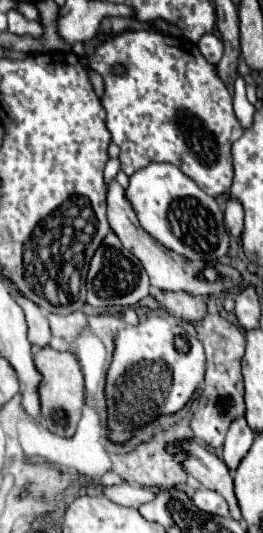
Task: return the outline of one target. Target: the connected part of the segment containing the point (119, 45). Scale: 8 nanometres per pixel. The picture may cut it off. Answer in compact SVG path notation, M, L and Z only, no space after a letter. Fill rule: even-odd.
M151 30L125 32L101 44L91 56L89 66L105 80L105 96L101 98L101 104L107 112L107 128L113 136L113 142L121 148L121 170L127 176L135 174L139 168L145 168L149 162L169 162L213 198L225 194L231 188L231 144L239 140L245 130L233 112L233 98L227 92L223 80L217 76L215 66L201 56L195 44ZM115 64L125 68L121 76L111 74Z

